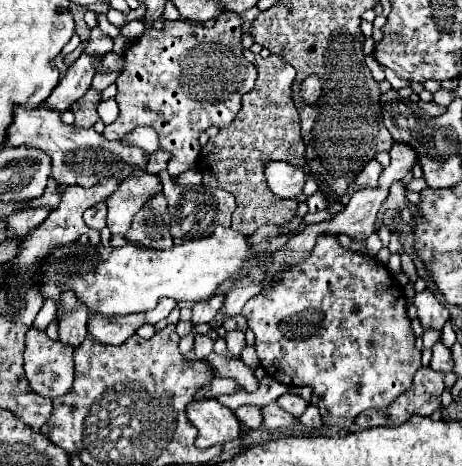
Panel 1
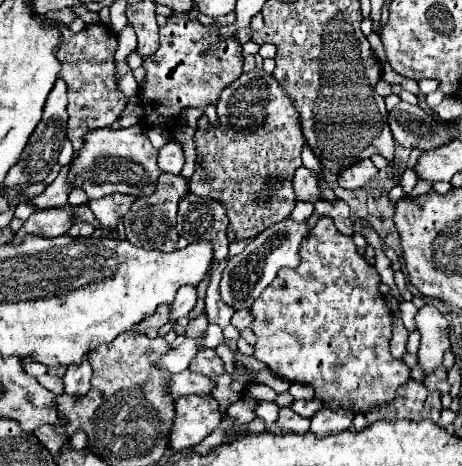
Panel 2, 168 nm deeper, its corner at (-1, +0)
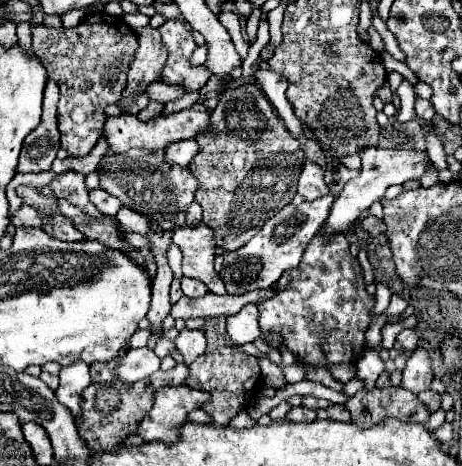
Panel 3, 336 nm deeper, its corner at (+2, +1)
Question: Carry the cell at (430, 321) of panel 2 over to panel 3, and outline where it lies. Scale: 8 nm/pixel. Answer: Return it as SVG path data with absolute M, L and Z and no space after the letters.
M417 349L403 367L403 379L399 387L405 387L413 391L415 395L421 391L427 391L431 387L433 375L431 375L431 361L425 349Z

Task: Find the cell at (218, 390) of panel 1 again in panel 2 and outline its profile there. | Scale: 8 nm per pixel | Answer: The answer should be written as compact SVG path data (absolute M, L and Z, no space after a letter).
M184 370L170 378L170 394L172 398L196 394L196 396L208 396L216 384L208 376L194 374L190 370Z

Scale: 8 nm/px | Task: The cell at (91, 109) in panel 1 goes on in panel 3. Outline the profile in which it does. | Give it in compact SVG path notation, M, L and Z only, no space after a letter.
M89 13L73 29L65 27L51 29L45 27L43 23L33 25L31 35L33 35L33 51L47 69L47 77L53 79L61 89L61 97L57 103L57 127L61 133L61 149L69 151L71 157L83 157L95 147L95 143L103 133L103 121L105 121L103 109L121 99L121 93L127 85L127 69L137 51L137 35L121 17L113 17L109 13Z

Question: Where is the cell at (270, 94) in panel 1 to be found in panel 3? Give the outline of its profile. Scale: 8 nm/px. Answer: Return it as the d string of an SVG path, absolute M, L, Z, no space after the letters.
M245 83L219 95L219 105L211 115L211 133L199 135L197 141L201 143L201 151L189 163L189 171L199 181L195 199L203 207L203 225L213 229L213 239L219 249L235 251L243 247L265 225L267 219L293 201L305 155L299 143L273 113L271 103L265 95L261 95L261 89L257 85Z

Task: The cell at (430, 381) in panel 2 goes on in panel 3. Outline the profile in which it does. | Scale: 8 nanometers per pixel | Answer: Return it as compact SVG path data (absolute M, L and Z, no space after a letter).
M431 389L429 391L421 391L421 395L417 395L417 397L419 397L421 403L425 403L429 413L435 413L439 409L439 395L435 391L431 391Z

